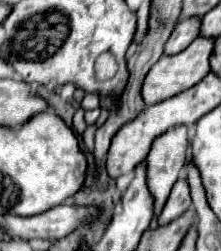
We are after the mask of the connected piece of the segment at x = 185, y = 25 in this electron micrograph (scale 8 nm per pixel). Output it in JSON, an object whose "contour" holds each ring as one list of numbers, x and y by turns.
{"contour":[[188,18,188,20,184,20,182,24,178,24,176,28,174,28,174,32,172,32,172,36,168,38,168,42,166,42,166,46,164,46,164,54,168,54,168,56,172,56,172,54,178,54,178,52,182,52,184,48,188,48,190,46,190,42,198,36,198,32,200,32,200,18]]}

